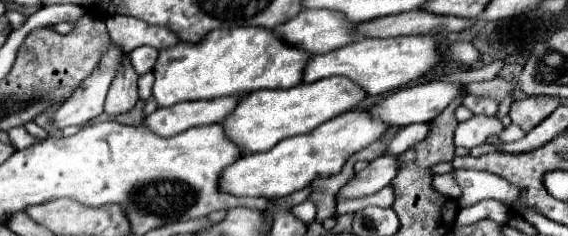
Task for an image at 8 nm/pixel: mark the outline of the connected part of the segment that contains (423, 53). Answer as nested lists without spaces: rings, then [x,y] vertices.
[[[393,37],[393,39],[363,39],[353,41],[327,55],[313,55],[303,69],[303,83],[313,83],[323,77],[341,75],[351,79],[367,95],[385,95],[393,89],[417,81],[439,61],[437,37]]]

